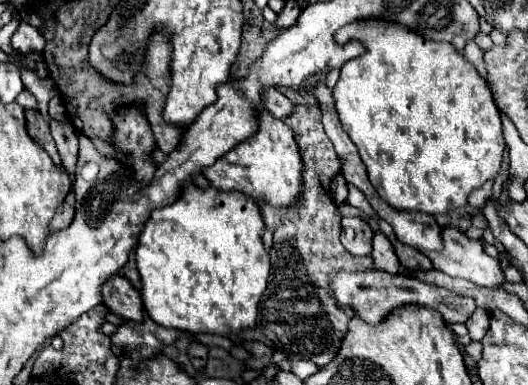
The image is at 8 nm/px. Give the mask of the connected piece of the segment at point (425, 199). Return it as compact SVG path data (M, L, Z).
M352 23L336 33L337 43L350 39L360 39L366 45L366 53L350 59L340 69L334 105L344 131L358 147L378 195L398 211L446 215L450 209L464 207L472 191L498 177L506 149L500 111L488 83L448 43L434 43L396 23Z

